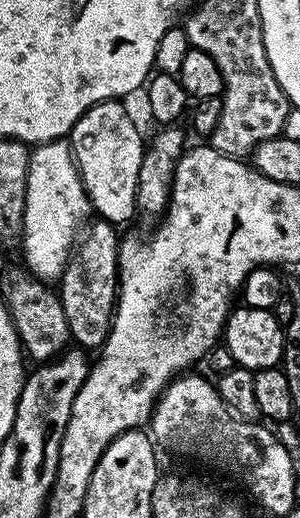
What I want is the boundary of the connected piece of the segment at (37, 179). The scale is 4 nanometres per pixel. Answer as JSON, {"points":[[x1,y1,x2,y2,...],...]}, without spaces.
{"points":[[63,141,38,144,31,153,21,236,23,255,27,258,26,270,36,279,58,280,80,238,81,228,88,222,87,214,91,215,92,211,70,146]]}

